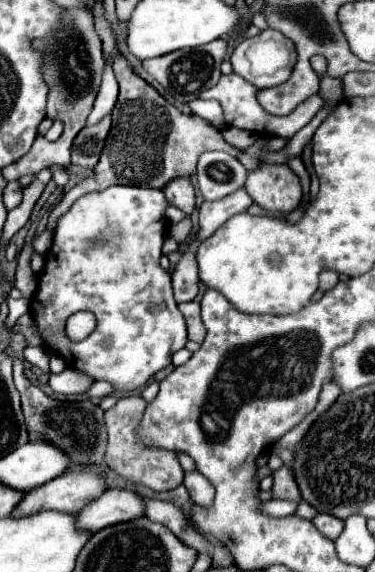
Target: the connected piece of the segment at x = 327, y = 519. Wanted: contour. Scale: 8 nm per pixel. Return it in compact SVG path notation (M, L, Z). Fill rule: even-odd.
M319 513L315 519L313 519L313 525L329 539L337 539L343 531L343 521L339 517L333 517L333 515L327 515L327 513Z

